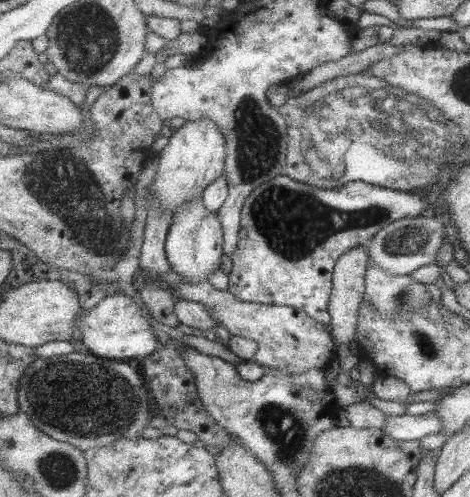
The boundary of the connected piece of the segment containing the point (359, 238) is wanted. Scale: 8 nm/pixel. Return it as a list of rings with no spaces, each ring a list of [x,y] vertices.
[[[286,174],[257,187],[244,204],[241,217],[240,247],[231,255],[226,270],[228,290],[240,301],[300,308],[327,327],[332,321],[329,303],[334,289],[334,274],[339,259],[360,244],[368,242],[395,221],[422,215],[432,204],[418,195],[364,182],[320,189]]]

